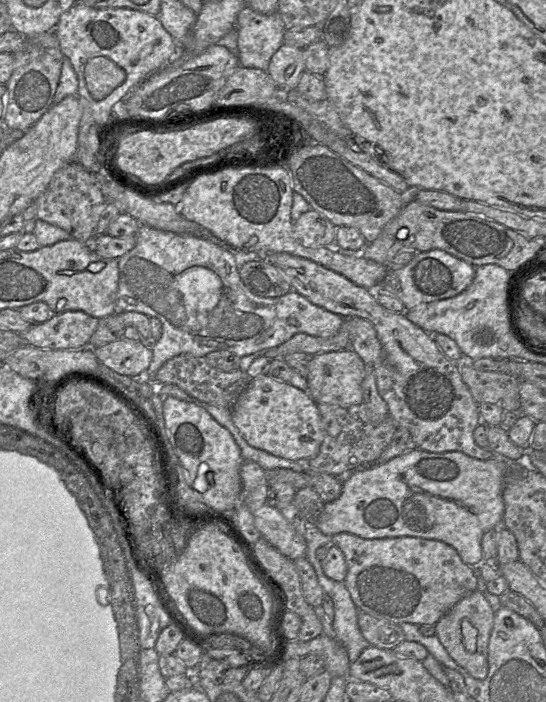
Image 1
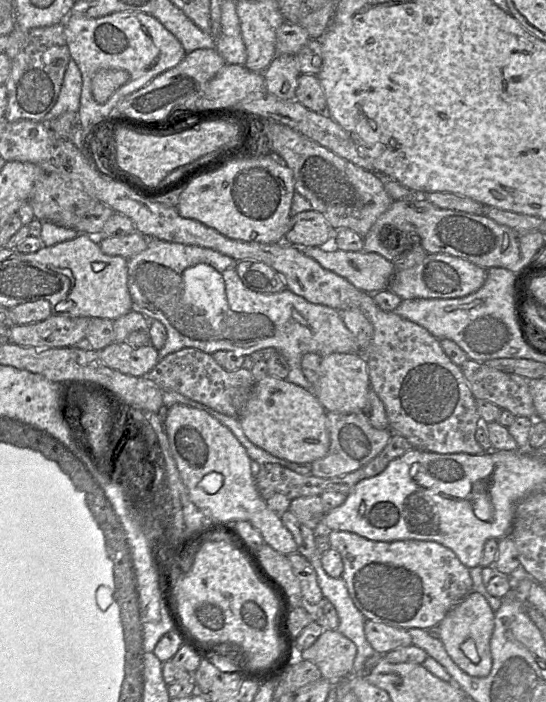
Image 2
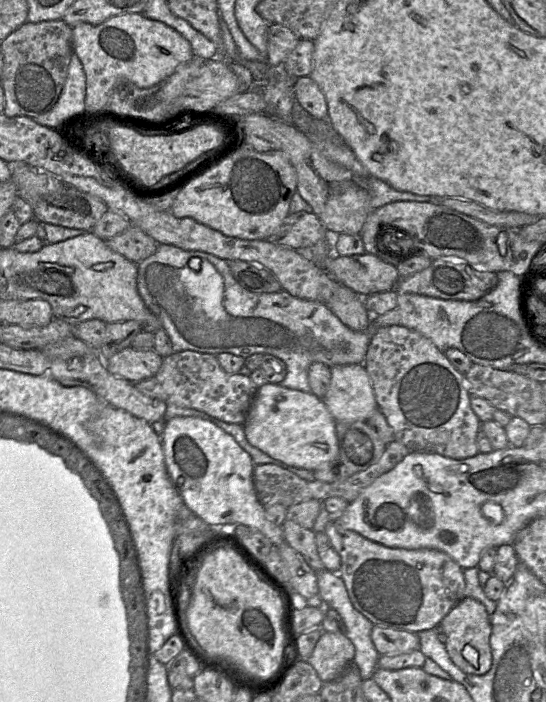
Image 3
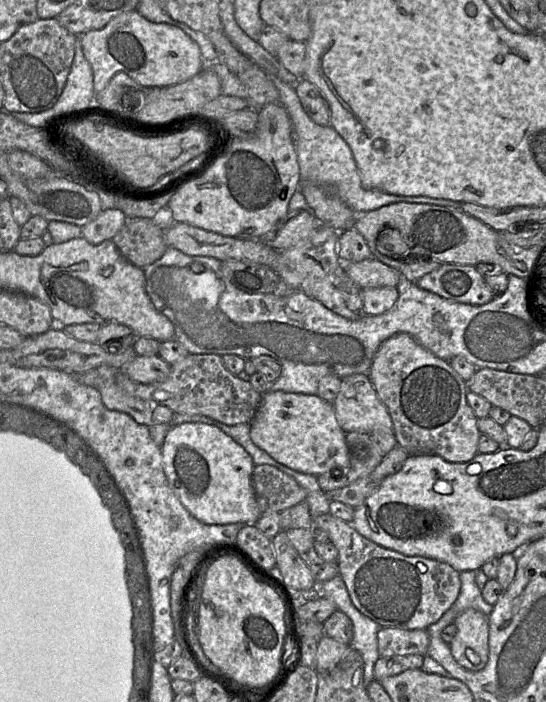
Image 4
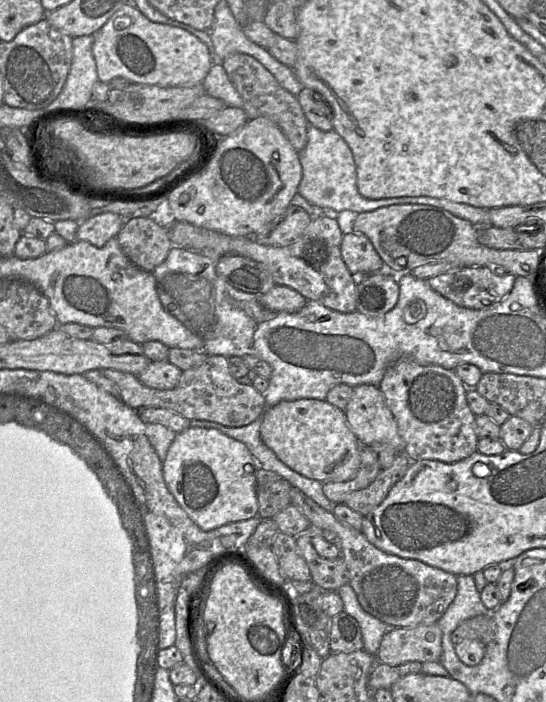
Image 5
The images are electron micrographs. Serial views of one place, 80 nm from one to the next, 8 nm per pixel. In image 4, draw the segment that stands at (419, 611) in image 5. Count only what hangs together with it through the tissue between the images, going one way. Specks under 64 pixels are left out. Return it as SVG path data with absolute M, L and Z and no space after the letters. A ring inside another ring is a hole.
M333 515L313 519L314 527L326 531L338 550L339 575L353 605L382 628L427 629L436 623L457 600L460 572L449 564L421 556L406 556L377 545L351 525Z

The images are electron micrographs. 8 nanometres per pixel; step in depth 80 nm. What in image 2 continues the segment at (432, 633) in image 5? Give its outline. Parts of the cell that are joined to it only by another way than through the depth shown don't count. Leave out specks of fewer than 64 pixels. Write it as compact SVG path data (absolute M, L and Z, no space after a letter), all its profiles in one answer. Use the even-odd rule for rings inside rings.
M366 620L364 633L367 641L377 654L412 645L412 638L408 629L394 628L388 625Z

